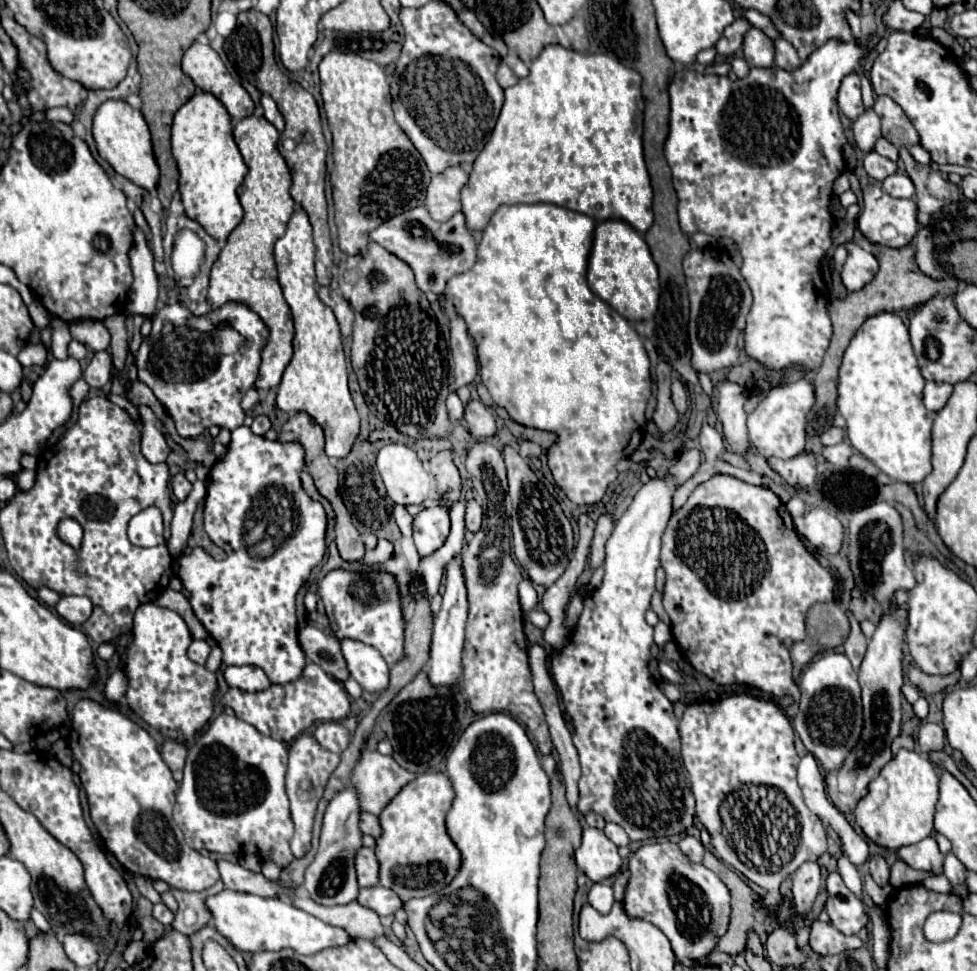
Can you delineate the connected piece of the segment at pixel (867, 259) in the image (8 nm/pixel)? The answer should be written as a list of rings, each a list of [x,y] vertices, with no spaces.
[[[848,242],[846,250],[848,258],[842,268],[842,282],[848,292],[856,292],[874,278],[874,274],[878,272],[878,262],[870,252],[862,250],[854,242]]]

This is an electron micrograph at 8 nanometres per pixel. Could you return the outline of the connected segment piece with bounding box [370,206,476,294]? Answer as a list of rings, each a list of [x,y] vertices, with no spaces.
[[[416,206],[404,214],[390,218],[388,222],[380,224],[376,230],[372,230],[370,240],[378,242],[388,252],[392,252],[400,260],[408,262],[416,274],[416,284],[422,292],[434,292],[434,294],[444,292],[446,282],[452,276],[470,270],[476,262],[476,240],[474,240],[472,232],[468,230],[462,212],[458,212],[452,220],[440,224],[430,218],[430,214],[424,206]]]

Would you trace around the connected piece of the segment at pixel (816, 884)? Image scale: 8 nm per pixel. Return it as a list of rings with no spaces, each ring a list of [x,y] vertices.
[[[804,862],[794,874],[792,874],[792,894],[794,894],[794,908],[792,912],[808,912],[812,902],[816,900],[820,886],[822,886],[822,874],[818,862]]]

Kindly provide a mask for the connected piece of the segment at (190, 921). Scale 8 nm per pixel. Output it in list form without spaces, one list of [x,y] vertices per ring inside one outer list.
[[[220,880],[214,886],[210,886],[208,890],[200,890],[200,892],[172,888],[172,894],[178,902],[178,912],[176,912],[176,920],[172,922],[172,928],[176,928],[178,932],[182,932],[186,936],[192,936],[192,934],[196,934],[196,930],[204,928],[210,922],[210,914],[204,906],[204,898],[220,892],[222,888],[224,888],[224,884]]]

